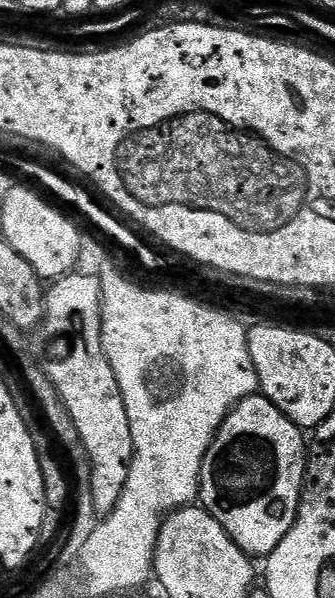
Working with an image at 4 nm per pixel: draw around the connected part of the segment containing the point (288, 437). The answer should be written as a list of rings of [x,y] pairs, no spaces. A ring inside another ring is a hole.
[[[257,393],[241,399],[224,418],[202,461],[198,499],[248,556],[267,557],[294,525],[305,470],[305,432]]]

